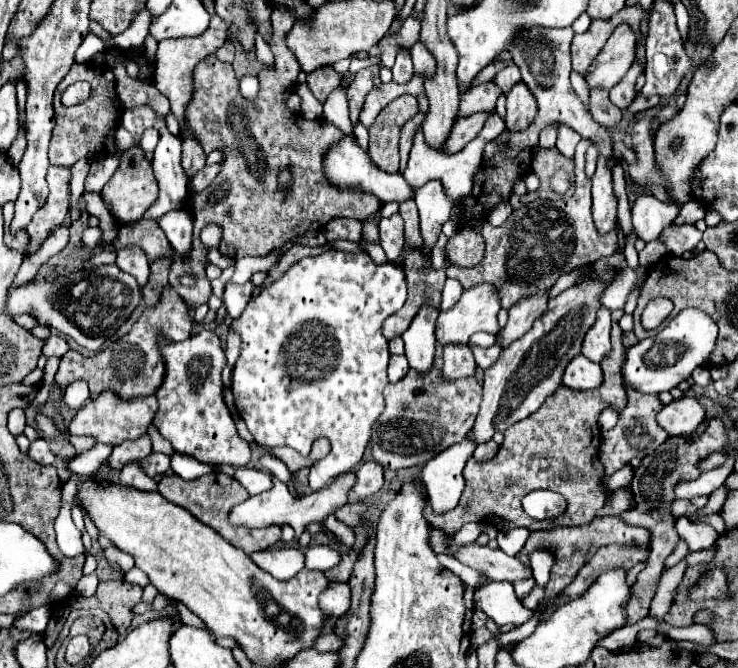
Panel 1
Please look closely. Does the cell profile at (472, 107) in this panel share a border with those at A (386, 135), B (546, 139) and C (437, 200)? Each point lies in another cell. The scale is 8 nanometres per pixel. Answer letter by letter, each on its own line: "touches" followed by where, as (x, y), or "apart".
A: apart
B: apart
C: apart

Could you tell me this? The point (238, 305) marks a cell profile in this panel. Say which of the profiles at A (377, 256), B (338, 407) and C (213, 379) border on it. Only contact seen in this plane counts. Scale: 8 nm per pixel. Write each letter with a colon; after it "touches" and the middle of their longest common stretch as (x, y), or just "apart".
A: apart
B: touches (244, 309)
C: apart

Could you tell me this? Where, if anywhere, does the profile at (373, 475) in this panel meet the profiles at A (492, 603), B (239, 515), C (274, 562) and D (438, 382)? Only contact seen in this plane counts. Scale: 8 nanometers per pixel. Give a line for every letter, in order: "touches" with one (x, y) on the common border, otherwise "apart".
A: apart
B: touches (353, 483)
C: apart
D: touches (378, 463)

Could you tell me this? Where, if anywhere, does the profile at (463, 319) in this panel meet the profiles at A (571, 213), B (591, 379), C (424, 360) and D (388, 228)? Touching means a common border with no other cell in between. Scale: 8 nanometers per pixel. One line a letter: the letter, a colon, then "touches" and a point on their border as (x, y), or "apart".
A: touches (492, 285)
B: apart
C: touches (435, 326)
D: apart

